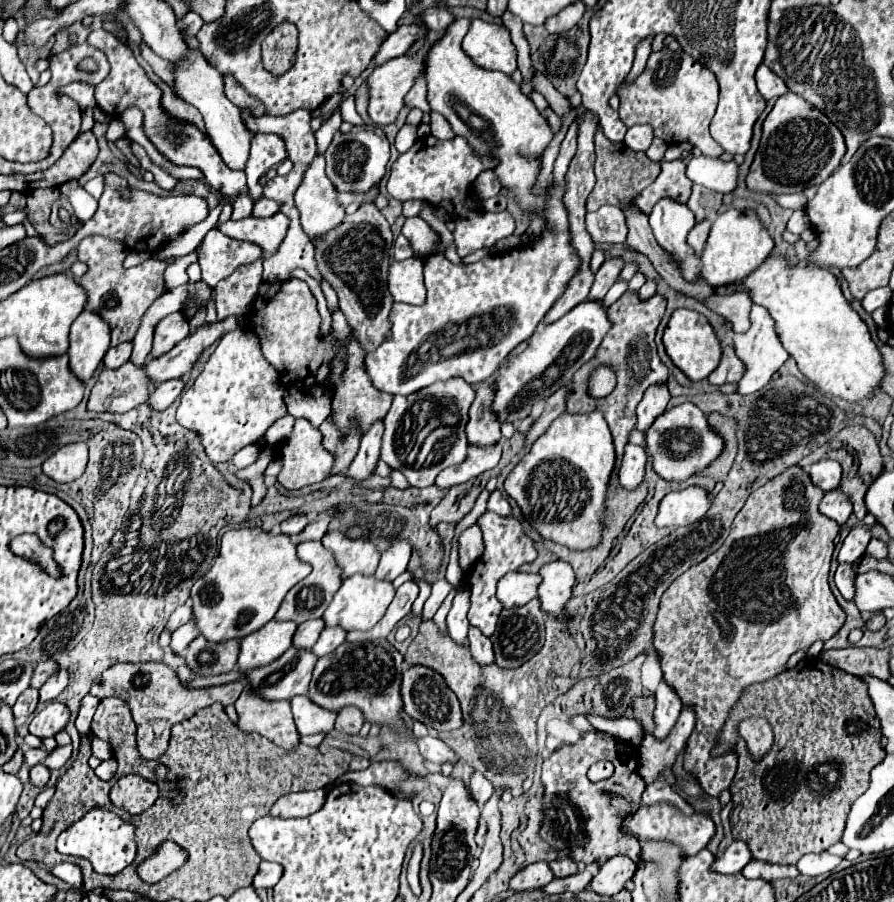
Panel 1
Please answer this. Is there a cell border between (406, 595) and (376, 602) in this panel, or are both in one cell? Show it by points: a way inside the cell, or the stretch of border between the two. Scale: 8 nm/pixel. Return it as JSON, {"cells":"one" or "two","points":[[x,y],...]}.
{"cells":"two","points":[[368,629],[372,629],[374,625],[378,624],[378,621],[382,620],[390,603],[392,603],[396,596],[397,589]]}

